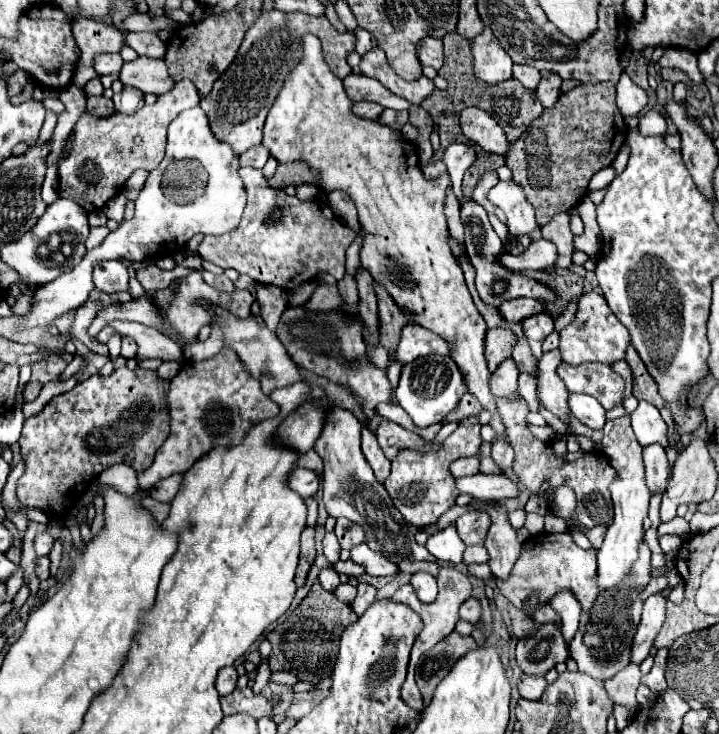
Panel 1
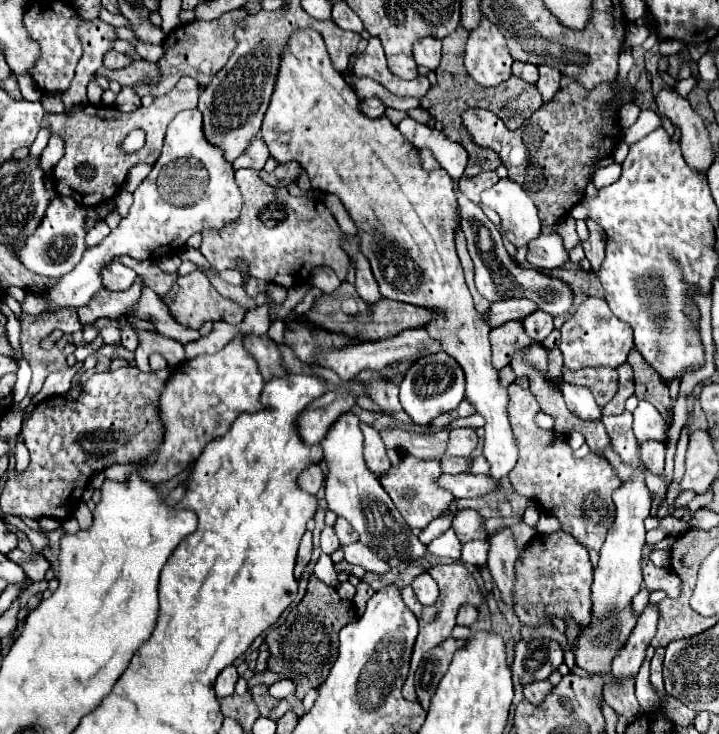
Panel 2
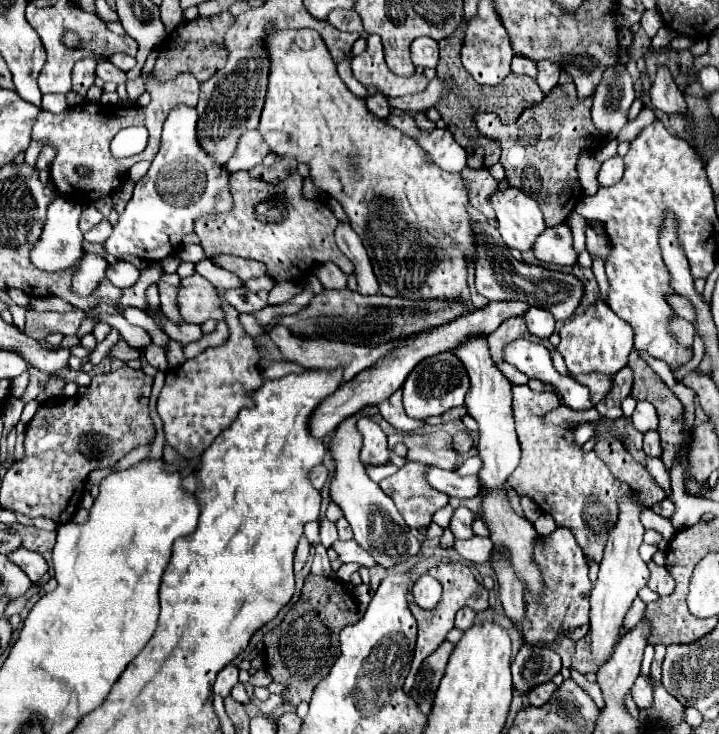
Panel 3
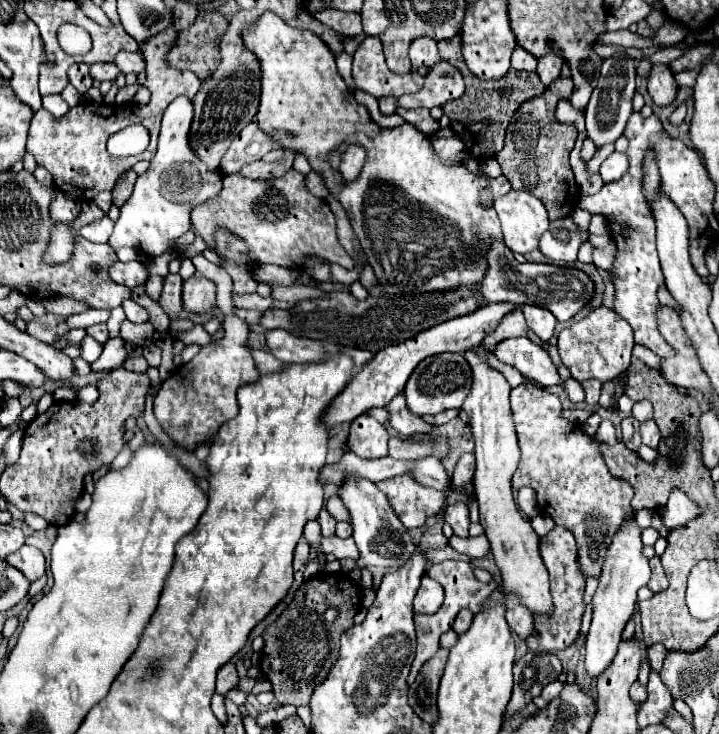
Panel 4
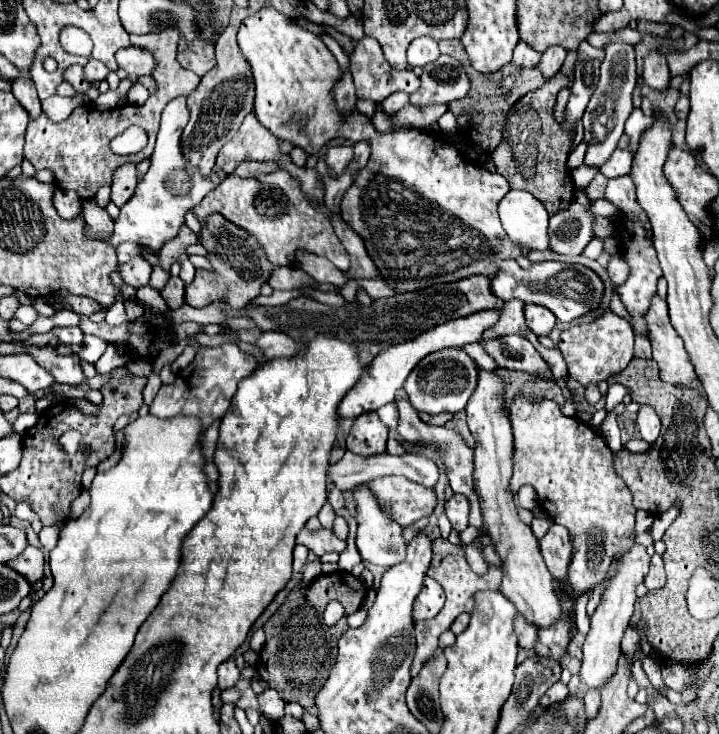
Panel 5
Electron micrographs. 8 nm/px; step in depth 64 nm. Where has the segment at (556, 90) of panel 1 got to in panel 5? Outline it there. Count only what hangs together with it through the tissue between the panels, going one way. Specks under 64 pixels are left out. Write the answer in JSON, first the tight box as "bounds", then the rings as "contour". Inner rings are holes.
{"bounds":[538,46,566,80],"contour":[[[552,46],[552,48],[548,48],[548,50],[542,54],[542,60],[540,60],[540,64],[538,64],[542,76],[548,80],[548,78],[552,78],[554,74],[558,74],[564,58],[566,58],[566,50],[564,50],[562,46]]]}

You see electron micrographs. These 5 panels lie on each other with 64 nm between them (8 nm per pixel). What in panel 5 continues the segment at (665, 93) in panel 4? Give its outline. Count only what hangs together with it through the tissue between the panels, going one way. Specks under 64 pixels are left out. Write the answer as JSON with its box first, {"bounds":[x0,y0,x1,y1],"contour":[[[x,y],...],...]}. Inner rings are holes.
{"bounds":[644,50,670,92],"contour":[[[658,50],[648,52],[646,60],[644,60],[644,84],[650,86],[652,90],[658,92],[666,92],[670,86],[670,72],[668,72],[668,64],[666,58],[660,56]]]}

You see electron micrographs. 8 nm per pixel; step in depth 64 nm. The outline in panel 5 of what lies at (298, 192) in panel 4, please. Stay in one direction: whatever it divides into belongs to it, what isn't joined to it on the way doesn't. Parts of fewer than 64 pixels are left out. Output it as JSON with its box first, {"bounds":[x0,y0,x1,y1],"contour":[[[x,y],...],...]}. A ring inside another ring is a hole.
{"bounds":[194,170,350,272],"contour":[[[286,170],[260,178],[240,178],[230,174],[216,190],[196,204],[194,214],[202,226],[210,214],[222,214],[226,220],[254,236],[274,266],[292,266],[296,262],[296,252],[308,250],[328,258],[342,272],[350,268],[348,252],[334,234],[328,210],[320,204],[312,204],[302,192],[300,182]]]}

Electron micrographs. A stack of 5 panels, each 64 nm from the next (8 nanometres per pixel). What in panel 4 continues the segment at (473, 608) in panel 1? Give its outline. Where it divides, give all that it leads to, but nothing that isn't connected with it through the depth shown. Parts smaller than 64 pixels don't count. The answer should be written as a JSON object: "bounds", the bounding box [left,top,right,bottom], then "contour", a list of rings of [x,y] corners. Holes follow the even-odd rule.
{"bounds":[454,610,474,634],"contour":[[[460,610],[458,612],[458,616],[456,616],[456,620],[454,620],[454,630],[458,632],[458,634],[464,634],[468,628],[470,628],[470,624],[472,624],[472,618],[474,618],[474,614],[470,612],[470,610]]]}

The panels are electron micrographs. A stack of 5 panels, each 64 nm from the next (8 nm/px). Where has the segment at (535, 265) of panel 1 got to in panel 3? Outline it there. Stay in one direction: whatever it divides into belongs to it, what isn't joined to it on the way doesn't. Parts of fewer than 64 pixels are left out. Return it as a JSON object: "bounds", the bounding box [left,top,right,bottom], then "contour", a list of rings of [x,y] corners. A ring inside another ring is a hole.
{"bounds":[532,224,576,266],"contour":[[[558,224],[556,228],[546,228],[536,238],[532,252],[538,262],[552,262],[560,266],[576,264],[576,254],[572,248],[572,234],[566,224]]]}

